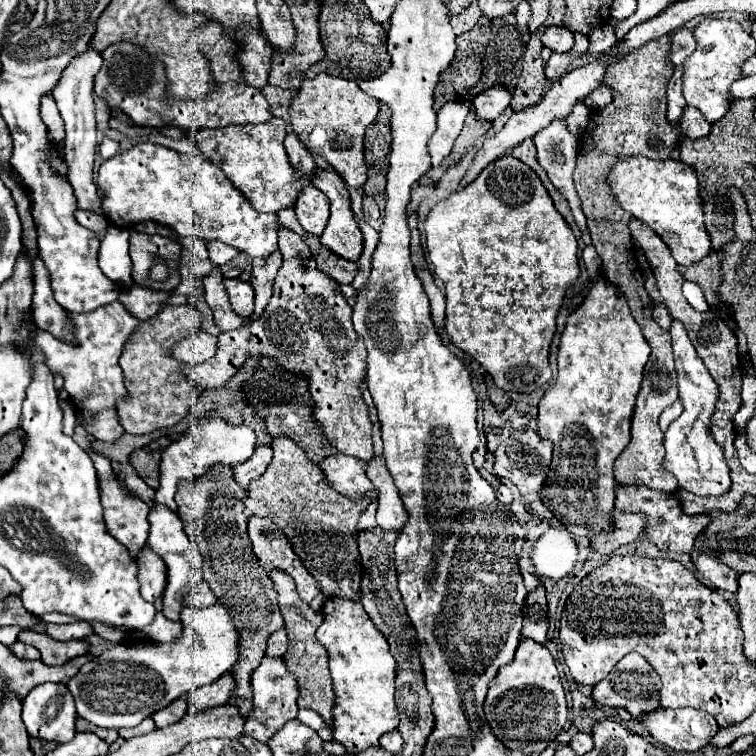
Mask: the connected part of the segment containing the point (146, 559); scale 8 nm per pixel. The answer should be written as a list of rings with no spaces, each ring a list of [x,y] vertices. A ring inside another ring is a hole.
[[[142,548],[136,556],[140,596],[148,602],[156,602],[166,588],[166,564],[150,548]]]

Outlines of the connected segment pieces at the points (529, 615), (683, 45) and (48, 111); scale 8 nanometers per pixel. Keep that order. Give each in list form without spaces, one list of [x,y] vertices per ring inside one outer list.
[[[542,582],[536,586],[534,592],[528,592],[522,606],[522,618],[524,618],[522,636],[538,644],[544,644],[548,632],[548,604],[546,604],[546,590]]]
[[[680,28],[676,34],[672,34],[672,46],[670,46],[670,52],[668,52],[670,64],[674,68],[678,68],[694,52],[694,48],[696,48],[696,40],[692,36],[692,30]]]
[[[50,96],[42,98],[40,112],[42,112],[42,118],[46,120],[46,126],[50,128],[50,138],[56,144],[62,144],[64,136],[66,136],[66,132],[64,132],[64,120],[62,120],[62,116],[60,116],[60,112],[58,112],[58,108],[56,108],[56,104],[54,104],[54,100]]]

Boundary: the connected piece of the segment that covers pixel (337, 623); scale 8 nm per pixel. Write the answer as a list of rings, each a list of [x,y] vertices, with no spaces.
[[[328,598],[322,606],[324,622],[316,630],[318,642],[328,650],[330,658],[330,672],[332,672],[332,686],[334,686],[334,706],[332,706],[332,738],[334,742],[342,744],[348,754],[362,752],[366,748],[378,746],[382,734],[392,732],[398,728],[398,708],[394,704],[394,676],[396,676],[396,660],[390,654],[388,642],[382,632],[374,626],[374,622],[366,616],[366,610],[360,602],[342,600],[342,598]]]

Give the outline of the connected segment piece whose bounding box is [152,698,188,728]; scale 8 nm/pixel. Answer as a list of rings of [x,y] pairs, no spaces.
[[[178,698],[170,706],[166,706],[164,710],[156,712],[152,716],[152,720],[154,720],[156,728],[164,728],[164,726],[170,726],[170,724],[176,724],[178,720],[182,720],[186,716],[186,708],[188,708],[188,700],[186,698]]]

